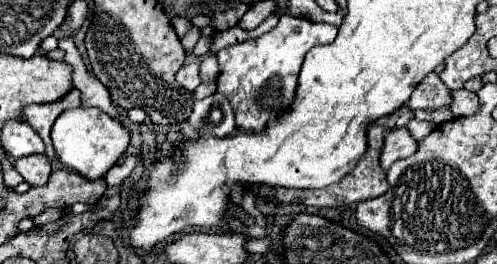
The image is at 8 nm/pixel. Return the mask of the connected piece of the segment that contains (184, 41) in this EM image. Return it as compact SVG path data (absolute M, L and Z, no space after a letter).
M195 26L192 28L193 29L190 29L186 35L180 39L182 46L188 54L192 53L194 45L196 45L201 37L200 29L196 29L198 27Z

